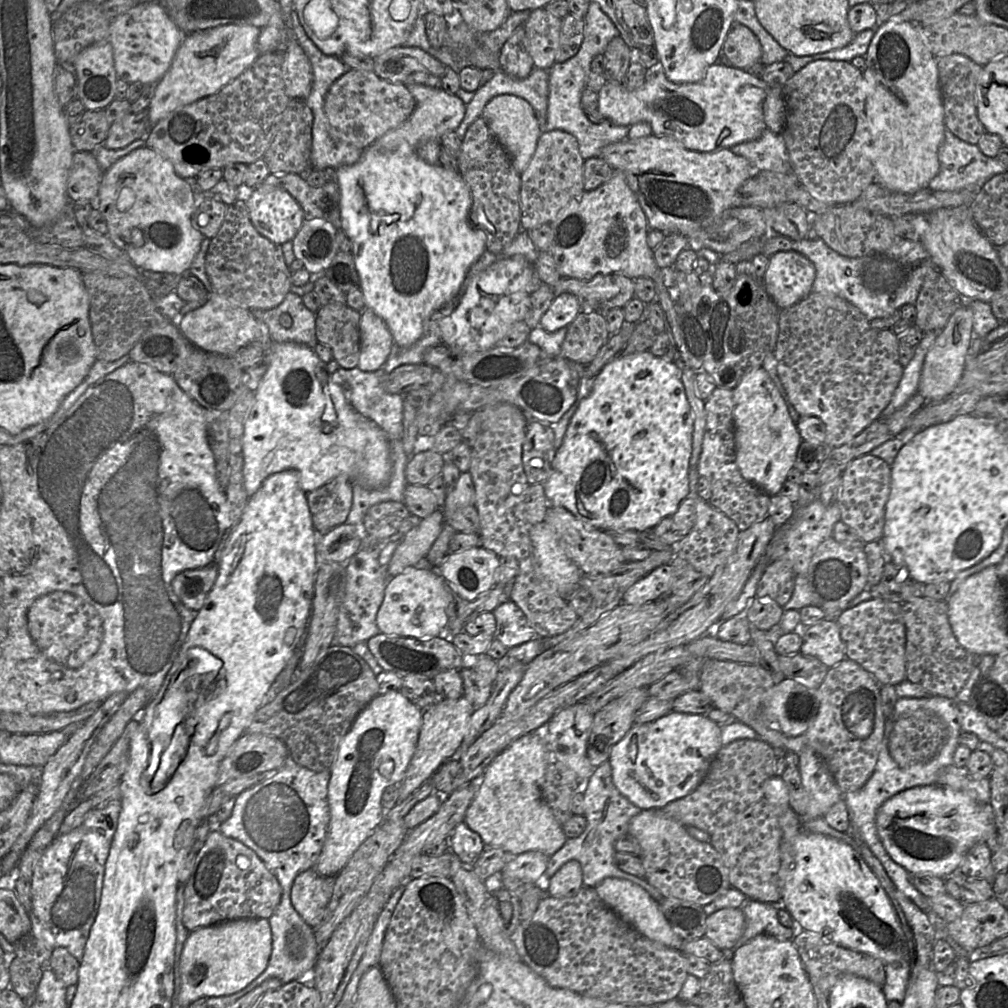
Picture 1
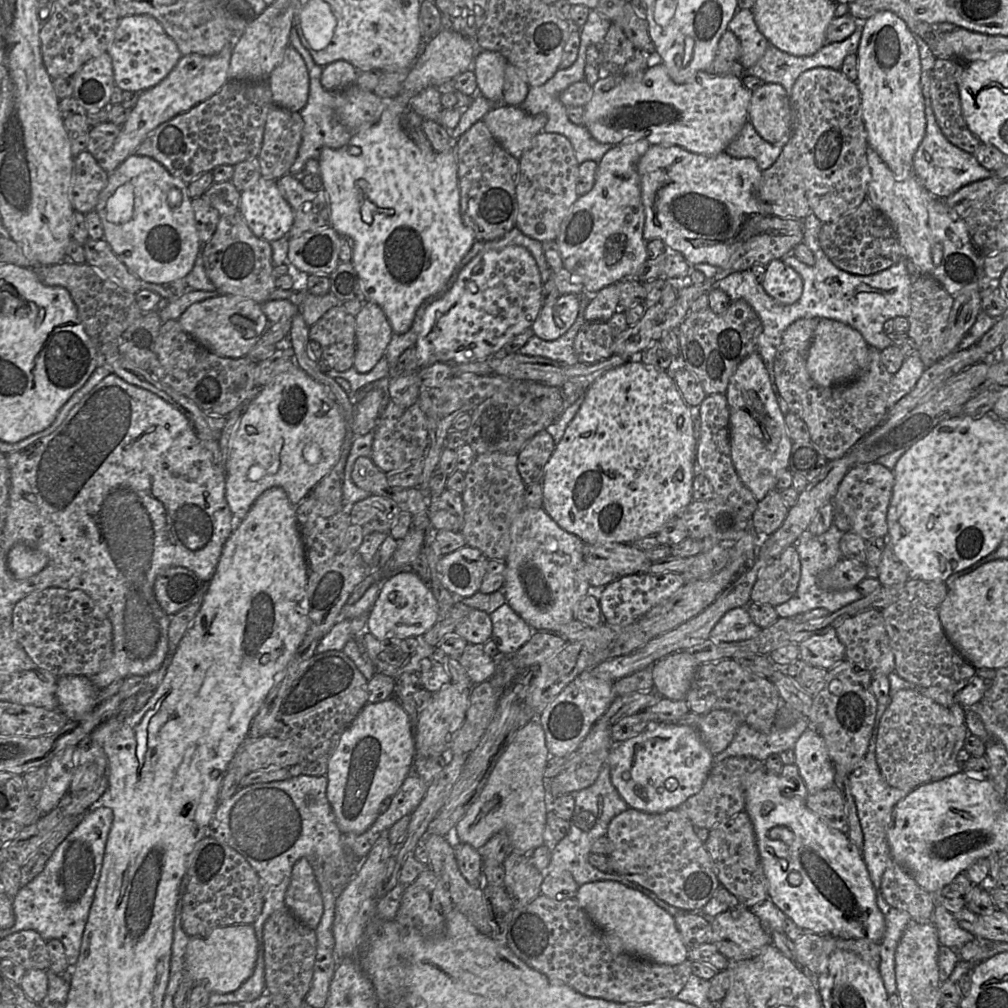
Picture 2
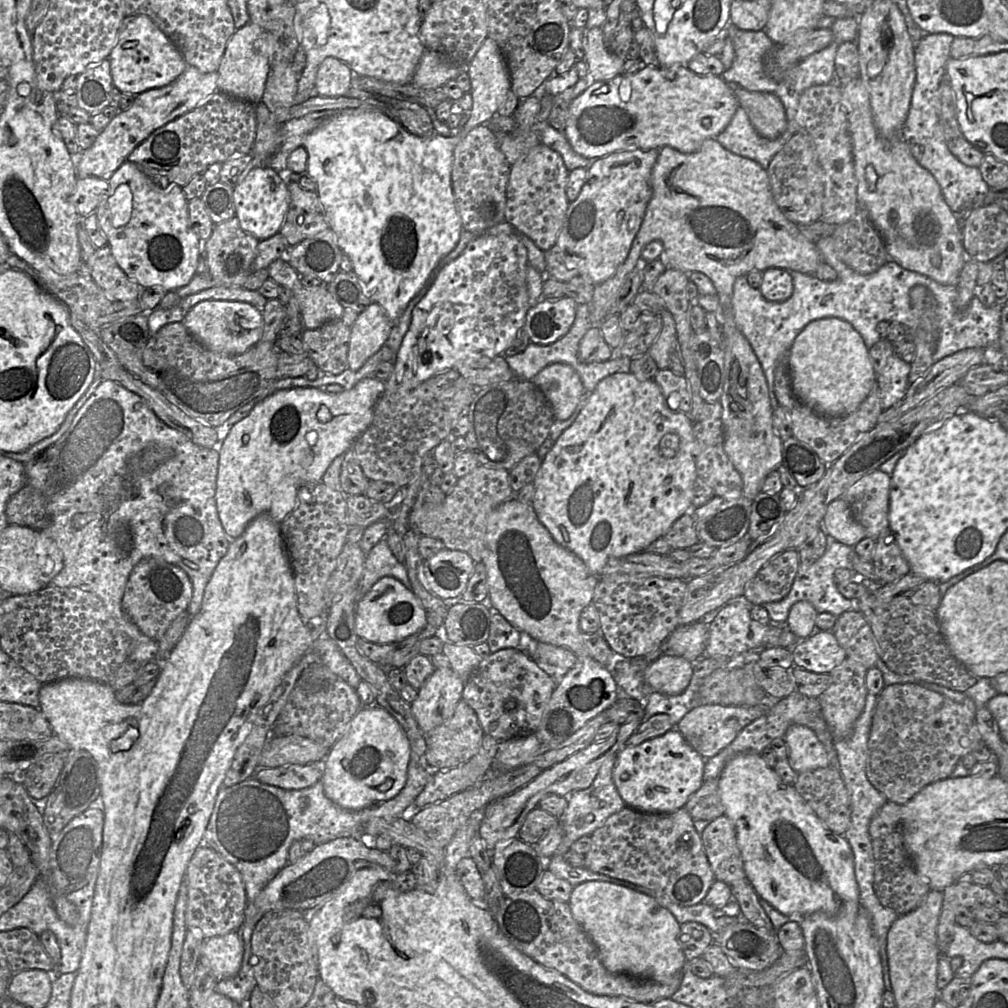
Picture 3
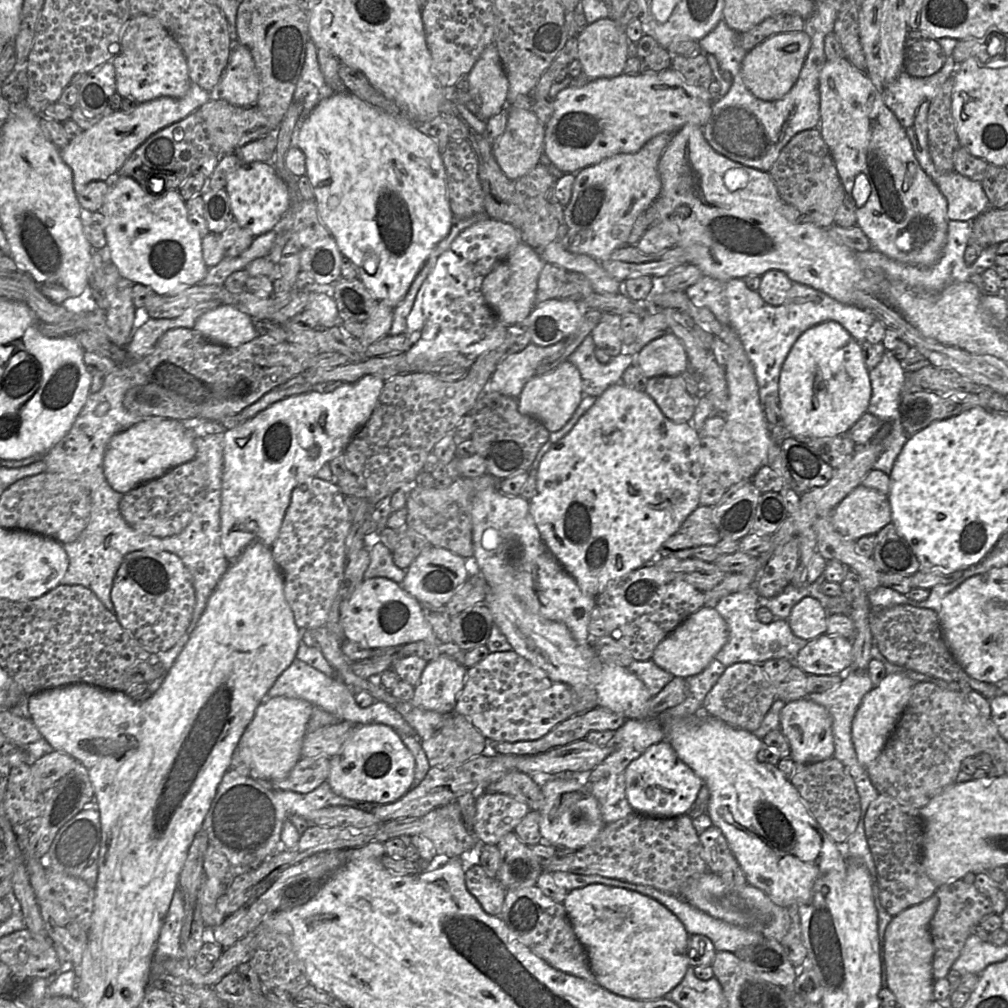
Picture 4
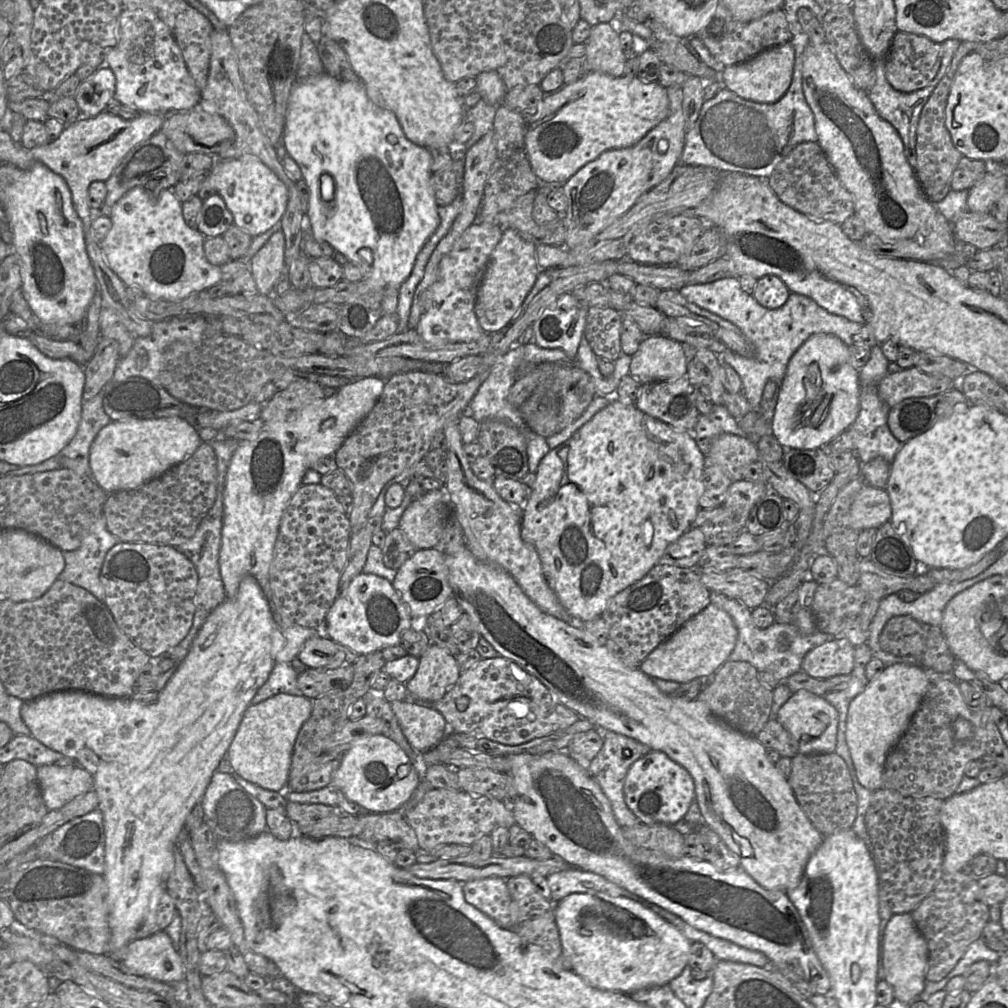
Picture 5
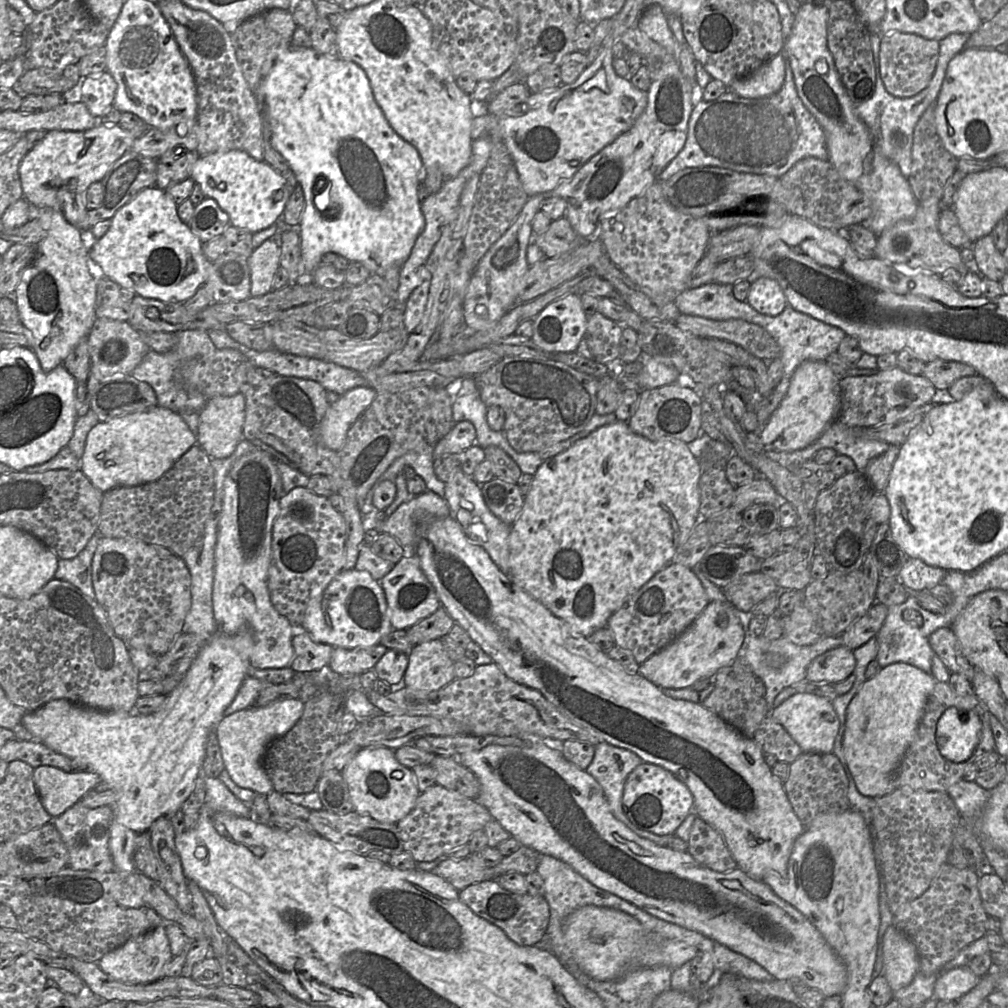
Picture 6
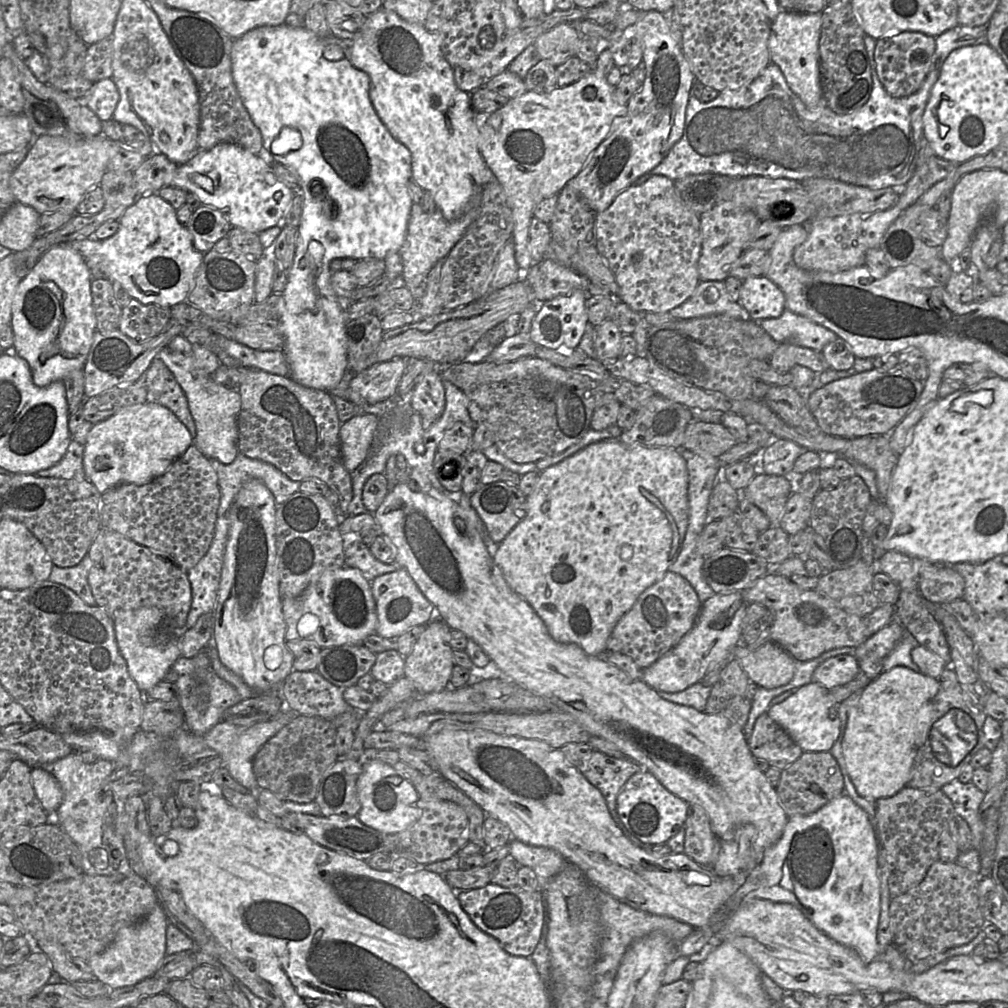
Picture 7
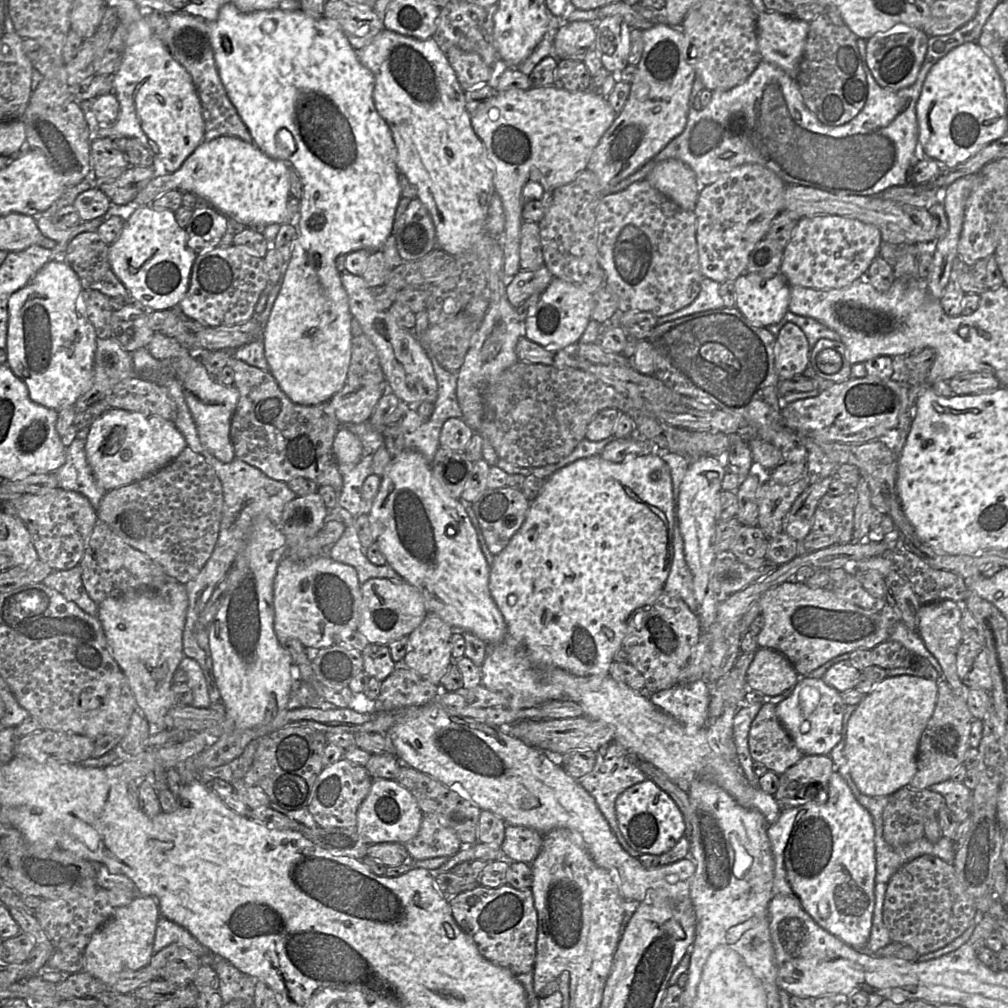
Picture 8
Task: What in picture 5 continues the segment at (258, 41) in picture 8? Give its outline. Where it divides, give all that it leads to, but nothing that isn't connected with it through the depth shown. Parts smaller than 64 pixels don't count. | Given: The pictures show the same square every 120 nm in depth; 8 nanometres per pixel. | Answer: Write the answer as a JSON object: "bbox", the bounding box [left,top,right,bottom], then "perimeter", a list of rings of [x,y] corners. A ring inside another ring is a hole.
{"bbox":[282,72,440,288],"perimeter":[[[326,72],[298,80],[294,84],[288,98],[282,140],[287,154],[299,165],[302,172],[302,179],[309,188],[309,206],[306,213],[306,224],[310,228],[310,232],[314,238],[318,241],[327,242],[335,252],[343,254],[350,263],[361,271],[363,276],[362,280],[372,285],[380,285],[383,287],[394,286],[399,288],[411,274],[418,253],[437,230],[440,223],[438,205],[436,203],[434,189],[431,185],[432,155],[430,150],[414,144],[405,136],[395,115],[391,111],[375,104],[370,99],[362,81],[343,81],[334,78]],[[324,174],[331,176],[334,182],[334,195],[330,201],[324,201],[321,198],[320,178]]]}

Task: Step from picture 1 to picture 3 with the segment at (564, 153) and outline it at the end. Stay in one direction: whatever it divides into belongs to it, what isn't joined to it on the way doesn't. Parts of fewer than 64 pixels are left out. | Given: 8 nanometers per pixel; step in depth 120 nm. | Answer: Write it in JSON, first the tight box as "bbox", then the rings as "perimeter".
{"bbox":[505,143,570,252],"perimeter":[[[542,143],[531,148],[511,166],[506,190],[505,221],[529,237],[544,252],[556,243],[570,203],[566,195],[568,174],[561,154]]]}

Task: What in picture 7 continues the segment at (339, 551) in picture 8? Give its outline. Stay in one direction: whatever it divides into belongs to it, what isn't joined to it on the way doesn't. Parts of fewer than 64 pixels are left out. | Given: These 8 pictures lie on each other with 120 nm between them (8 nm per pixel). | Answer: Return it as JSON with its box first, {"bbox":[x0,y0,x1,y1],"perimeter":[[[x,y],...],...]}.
{"bbox":[344,535,399,583],"perimeter":[[[359,535],[347,538],[347,544],[344,548],[344,565],[359,569],[363,577],[370,583],[375,577],[399,568],[395,562],[385,564],[376,559],[369,547],[359,538]]]}

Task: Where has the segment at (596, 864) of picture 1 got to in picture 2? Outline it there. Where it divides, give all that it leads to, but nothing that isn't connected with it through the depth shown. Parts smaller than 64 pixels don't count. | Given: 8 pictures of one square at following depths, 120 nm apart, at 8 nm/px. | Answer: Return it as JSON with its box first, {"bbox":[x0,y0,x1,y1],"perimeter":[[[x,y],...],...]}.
{"bbox":[545,763,689,917],"perimeter":[[[607,763],[602,766],[595,782],[591,786],[574,793],[573,797],[575,800],[575,807],[573,815],[569,820],[569,832],[563,839],[555,843],[554,846],[550,846],[552,855],[551,861],[545,870],[546,873],[560,874],[563,871],[568,871],[572,874],[574,880],[579,886],[599,880],[616,881],[648,896],[650,899],[654,900],[660,908],[667,911],[673,917],[678,914],[689,912],[666,903],[651,890],[641,886],[640,884],[631,882],[618,874],[602,872],[589,863],[588,858],[591,854],[591,846],[594,841],[602,836],[606,836],[610,821],[616,815],[629,808],[611,782],[610,767]]]}

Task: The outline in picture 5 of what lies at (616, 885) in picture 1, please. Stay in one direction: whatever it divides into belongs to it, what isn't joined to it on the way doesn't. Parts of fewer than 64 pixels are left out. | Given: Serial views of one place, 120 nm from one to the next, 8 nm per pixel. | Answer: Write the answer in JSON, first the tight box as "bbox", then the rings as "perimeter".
{"bbox":[554,893,691,994],"perimeter":[[[572,893],[560,902],[555,904],[554,910],[556,924],[560,934],[562,945],[562,955],[566,967],[574,973],[581,976],[589,985],[603,990],[612,992],[621,992],[624,994],[632,994],[636,991],[669,984],[671,980],[676,978],[682,970],[688,965],[688,956],[690,951],[691,942],[683,936],[672,924],[665,919],[654,913],[653,911],[645,908],[640,903],[626,897],[615,897],[608,894],[597,893]]]}

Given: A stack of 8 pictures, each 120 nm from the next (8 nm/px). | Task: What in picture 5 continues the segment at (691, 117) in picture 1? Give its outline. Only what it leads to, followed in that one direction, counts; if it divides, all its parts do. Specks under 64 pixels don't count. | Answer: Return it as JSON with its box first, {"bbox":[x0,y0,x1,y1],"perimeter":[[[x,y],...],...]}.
{"bbox":[524,72,668,185],"perimeter":[[[589,72],[556,93],[545,95],[536,114],[526,118],[528,123],[524,143],[527,158],[541,184],[561,185],[603,152],[637,144],[651,129],[663,121],[668,113],[667,89],[657,81],[645,83],[637,76],[613,77],[600,72]]]}

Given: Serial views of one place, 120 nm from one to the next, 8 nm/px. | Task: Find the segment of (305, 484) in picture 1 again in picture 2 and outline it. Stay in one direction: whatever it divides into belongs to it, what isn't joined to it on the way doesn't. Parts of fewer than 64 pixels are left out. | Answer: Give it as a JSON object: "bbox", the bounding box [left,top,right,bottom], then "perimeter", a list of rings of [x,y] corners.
{"bbox":[225,359,346,521],"perimeter":[[[295,359],[295,364],[292,364],[292,366],[288,369],[288,371],[285,371],[283,373],[280,373],[273,381],[271,381],[268,385],[266,385],[264,388],[262,388],[262,390],[260,391],[260,393],[254,398],[254,400],[247,406],[247,408],[244,410],[241,419],[240,419],[240,423],[236,429],[236,431],[234,432],[234,435],[232,437],[231,443],[230,443],[230,450],[229,450],[229,456],[226,462],[226,468],[225,468],[225,473],[226,473],[226,481],[225,481],[225,497],[227,500],[227,503],[229,505],[229,508],[231,510],[232,515],[234,516],[234,518],[236,518],[237,520],[241,521],[249,512],[249,510],[251,509],[252,505],[255,503],[255,501],[258,499],[258,497],[264,493],[266,490],[272,488],[272,487],[280,487],[282,488],[286,494],[287,497],[290,501],[290,503],[293,506],[298,506],[303,499],[310,494],[311,490],[327,475],[329,474],[329,472],[332,470],[332,468],[336,465],[336,463],[338,462],[339,458],[340,458],[340,451],[341,451],[341,446],[342,443],[344,441],[346,435],[346,422],[343,418],[343,416],[341,415],[341,412],[339,410],[339,407],[337,405],[337,403],[335,402],[335,400],[331,397],[330,393],[328,392],[328,390],[326,390],[326,388],[321,385],[320,383],[316,382],[313,378],[311,378],[305,371],[303,371],[297,364],[296,364],[296,359]]]}

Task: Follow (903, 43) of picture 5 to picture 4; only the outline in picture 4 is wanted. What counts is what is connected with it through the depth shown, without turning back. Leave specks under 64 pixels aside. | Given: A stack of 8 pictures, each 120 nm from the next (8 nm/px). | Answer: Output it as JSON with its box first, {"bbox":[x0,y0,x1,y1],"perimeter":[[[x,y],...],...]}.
{"bbox":[904,30,945,78],"perimeter":[[[909,30],[904,46],[904,71],[924,78],[938,72],[945,62],[945,53],[938,41]]]}

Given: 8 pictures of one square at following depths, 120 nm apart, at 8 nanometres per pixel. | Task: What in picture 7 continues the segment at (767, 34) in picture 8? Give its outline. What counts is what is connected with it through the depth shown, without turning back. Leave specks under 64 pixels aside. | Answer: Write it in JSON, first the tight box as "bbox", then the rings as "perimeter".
{"bbox":[768,12,825,107],"perimeter":[[[780,12],[771,23],[768,49],[771,62],[779,66],[792,91],[807,107],[825,105],[819,66],[821,13]]]}

